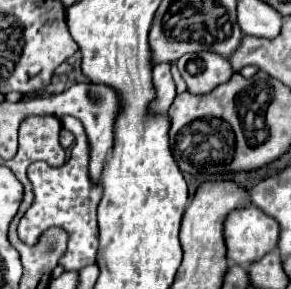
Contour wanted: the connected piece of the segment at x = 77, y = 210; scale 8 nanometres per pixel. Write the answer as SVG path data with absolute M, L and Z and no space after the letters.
M66 116L66 118L62 118L62 124L76 136L72 150L70 150L70 158L60 168L52 168L42 162L36 162L28 168L28 178L34 186L34 204L22 216L22 220L18 224L18 236L24 244L34 246L48 228L60 226L68 234L68 248L62 254L58 264L68 272L68 270L80 270L88 264L94 264L94 260L96 260L96 250L98 250L96 206L102 198L102 184L100 182L96 184L88 176L90 144L86 138L86 130L82 128L82 122L78 122L72 116Z

